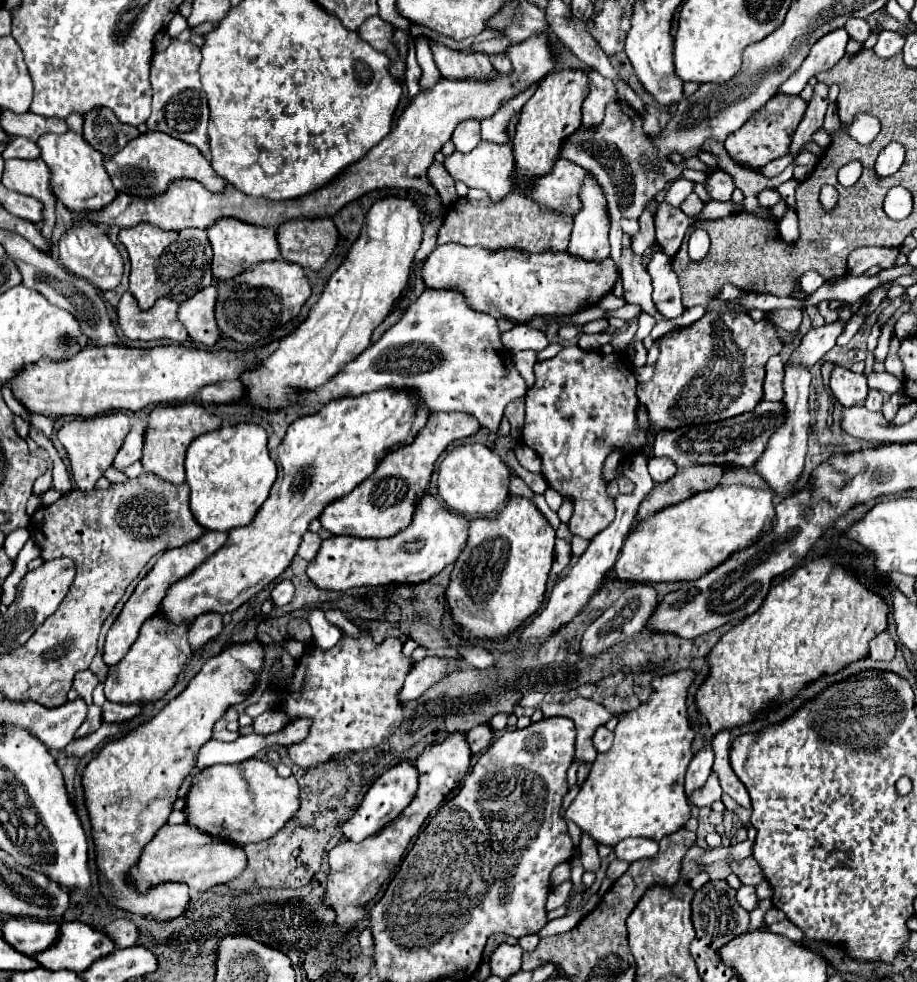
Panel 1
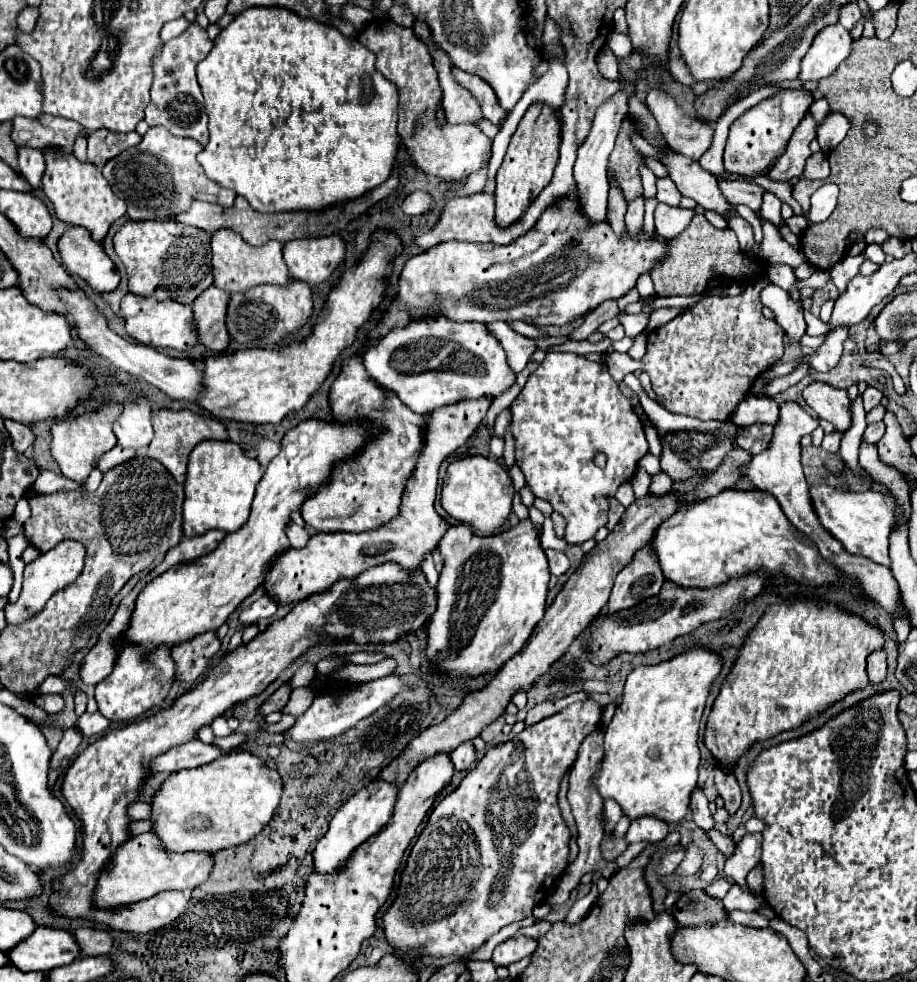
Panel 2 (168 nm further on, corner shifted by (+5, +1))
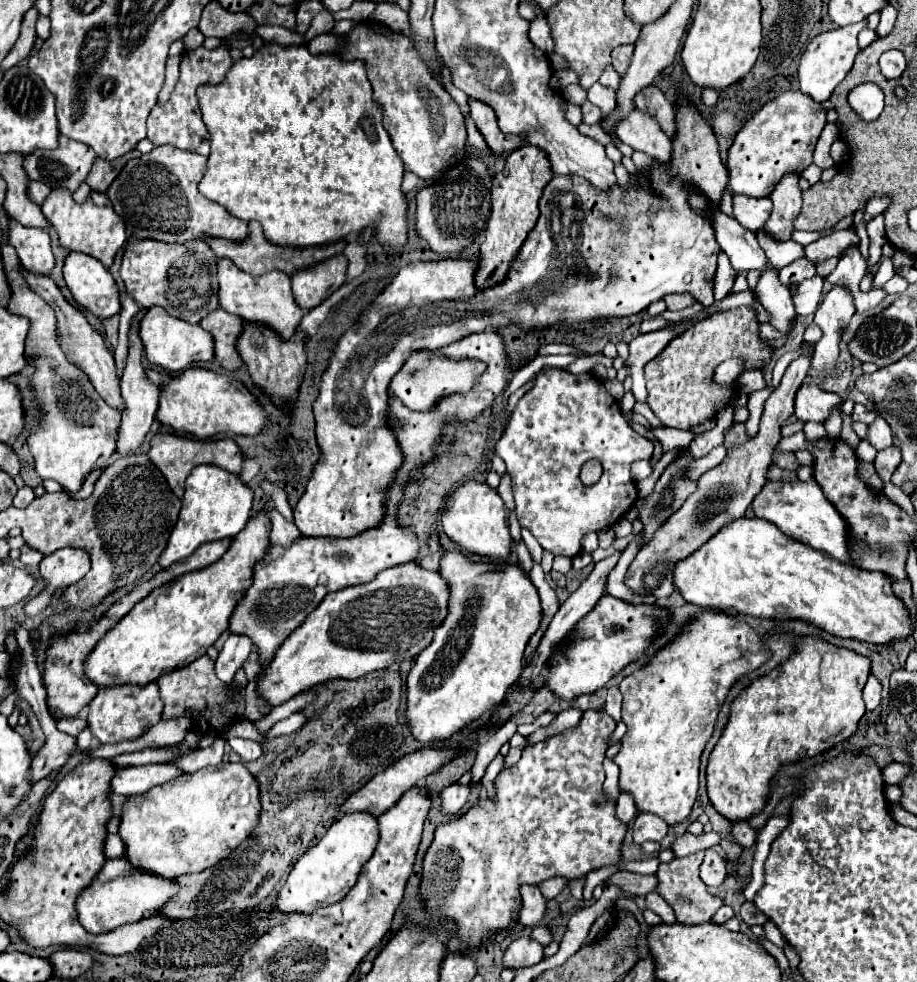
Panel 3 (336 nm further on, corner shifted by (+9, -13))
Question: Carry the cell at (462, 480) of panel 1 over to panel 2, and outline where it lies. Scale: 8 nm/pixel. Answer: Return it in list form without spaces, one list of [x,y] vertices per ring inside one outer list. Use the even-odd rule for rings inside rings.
[[[463,456],[455,458],[449,464],[441,488],[441,506],[451,518],[467,522],[485,534],[491,534],[511,514],[511,498],[513,498],[513,482],[507,470],[499,466],[495,458]]]

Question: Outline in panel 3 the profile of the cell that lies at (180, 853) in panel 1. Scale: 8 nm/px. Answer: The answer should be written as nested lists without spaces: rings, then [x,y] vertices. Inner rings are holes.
[[[125,858],[105,860],[101,872],[93,878],[93,882],[77,896],[75,908],[81,926],[91,934],[111,932],[121,924],[139,922],[147,916],[157,914],[161,904],[169,900],[169,896],[177,894],[175,880],[165,880],[161,876],[153,876],[149,872],[141,872],[133,868]]]

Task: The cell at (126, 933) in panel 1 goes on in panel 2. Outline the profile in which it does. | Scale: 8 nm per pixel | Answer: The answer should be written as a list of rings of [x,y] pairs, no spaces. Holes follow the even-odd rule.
[[[77,928],[73,932],[83,956],[105,956],[113,948],[113,938],[101,928]]]

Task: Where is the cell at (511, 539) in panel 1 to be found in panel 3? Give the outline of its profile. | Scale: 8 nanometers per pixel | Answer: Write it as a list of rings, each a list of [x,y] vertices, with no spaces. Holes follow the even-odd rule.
[[[443,552],[441,576],[449,580],[451,600],[449,616],[437,628],[433,644],[425,648],[407,674],[407,710],[405,722],[419,742],[449,740],[473,720],[493,710],[517,682],[523,668],[523,650],[541,622],[541,604],[529,576],[517,564],[475,564],[459,552]]]

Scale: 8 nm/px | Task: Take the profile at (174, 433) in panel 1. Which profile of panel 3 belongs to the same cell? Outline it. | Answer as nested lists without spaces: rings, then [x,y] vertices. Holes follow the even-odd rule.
[[[155,434],[151,440],[151,448],[149,448],[149,458],[153,460],[153,464],[161,470],[161,474],[165,476],[165,480],[169,482],[171,490],[183,498],[185,492],[185,480],[191,474],[191,470],[195,466],[201,464],[213,464],[219,466],[227,472],[233,472],[235,476],[241,474],[241,462],[243,462],[243,454],[239,450],[239,446],[231,440],[231,438],[219,438],[219,440],[191,440],[191,438],[179,438],[173,434]]]

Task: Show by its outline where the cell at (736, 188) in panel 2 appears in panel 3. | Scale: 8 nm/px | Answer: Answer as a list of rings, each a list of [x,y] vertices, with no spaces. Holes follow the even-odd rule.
[[[743,194],[733,196],[735,220],[753,232],[757,232],[761,224],[767,222],[771,210],[773,210],[773,204],[769,198],[751,198]]]

